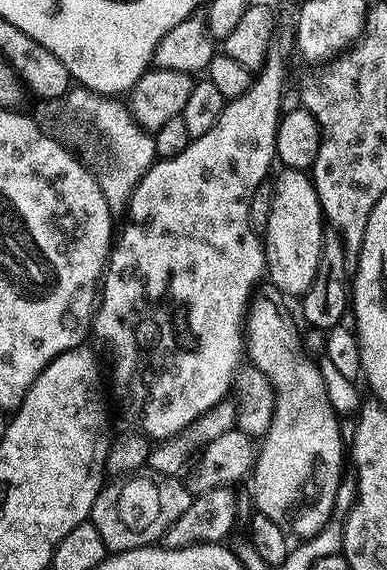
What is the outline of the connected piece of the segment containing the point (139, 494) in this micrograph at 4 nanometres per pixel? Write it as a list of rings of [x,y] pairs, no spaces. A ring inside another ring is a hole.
[[[132,473],[119,481],[109,482],[100,488],[92,506],[90,522],[98,529],[105,548],[109,552],[129,551],[135,547],[147,547],[163,540],[164,532],[186,513],[194,498],[175,475]]]

